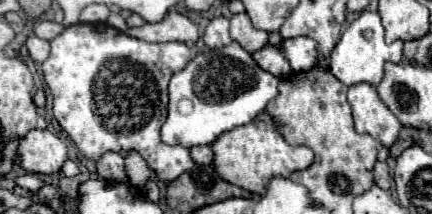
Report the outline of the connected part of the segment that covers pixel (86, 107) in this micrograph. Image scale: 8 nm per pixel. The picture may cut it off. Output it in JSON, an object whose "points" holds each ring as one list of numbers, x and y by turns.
{"points":[[75,24,65,28,57,38,51,40,51,54,41,68,53,96,53,116,85,158,99,160,107,150,119,152,121,156,125,156,129,150,137,150,163,182,171,182,179,174,195,166,187,148,169,146,159,138,159,130,167,116,169,78,175,70,187,66,189,60,189,46,185,42,149,44,131,38,107,24]]}

